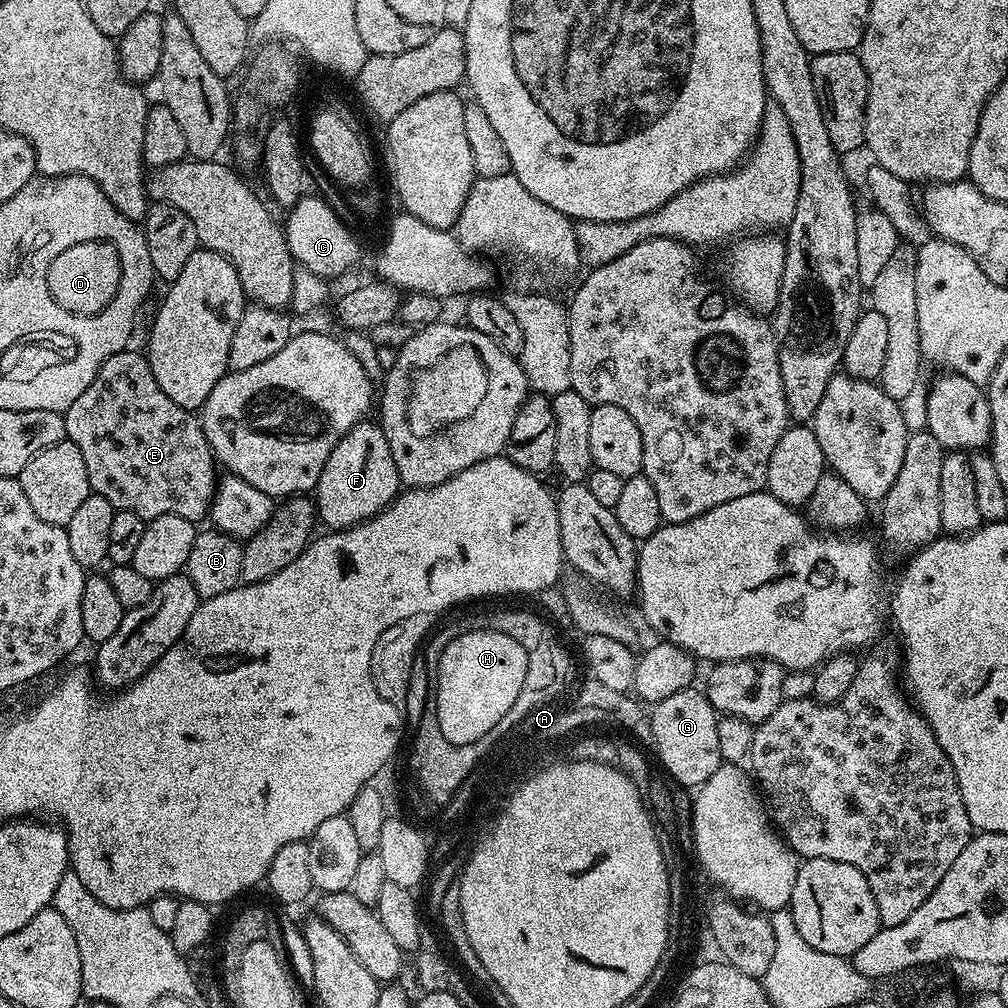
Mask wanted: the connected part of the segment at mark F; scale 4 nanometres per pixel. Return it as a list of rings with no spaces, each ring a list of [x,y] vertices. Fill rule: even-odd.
[[[365,418],[360,423],[355,424],[350,431],[344,435],[338,442],[338,446],[334,446],[334,450],[330,454],[330,458],[326,458],[326,466],[322,470],[322,478],[318,478],[316,487],[314,489],[314,503],[316,506],[316,515],[321,525],[325,524],[325,529],[339,530],[341,528],[352,528],[355,524],[360,524],[364,520],[370,520],[388,507],[402,491],[402,485],[400,483],[400,475],[398,474],[398,466],[394,466],[394,454],[390,454],[390,442],[386,442],[386,434],[380,429],[379,423],[373,422],[371,419]]]

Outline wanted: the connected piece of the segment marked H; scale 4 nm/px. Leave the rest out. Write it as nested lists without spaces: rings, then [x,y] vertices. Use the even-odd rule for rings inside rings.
[[[487,626],[449,639],[444,653],[438,657],[434,710],[448,741],[455,744],[473,742],[498,725],[496,720],[511,704],[523,680],[525,658],[521,649],[522,645],[514,642],[514,638],[506,638],[506,634],[498,634]]]

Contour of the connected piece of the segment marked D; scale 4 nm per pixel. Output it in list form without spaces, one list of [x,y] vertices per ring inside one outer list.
[[[91,240],[67,247],[54,258],[47,271],[47,286],[51,296],[64,309],[76,316],[94,316],[114,298],[121,282],[121,259],[117,248],[108,241]]]

